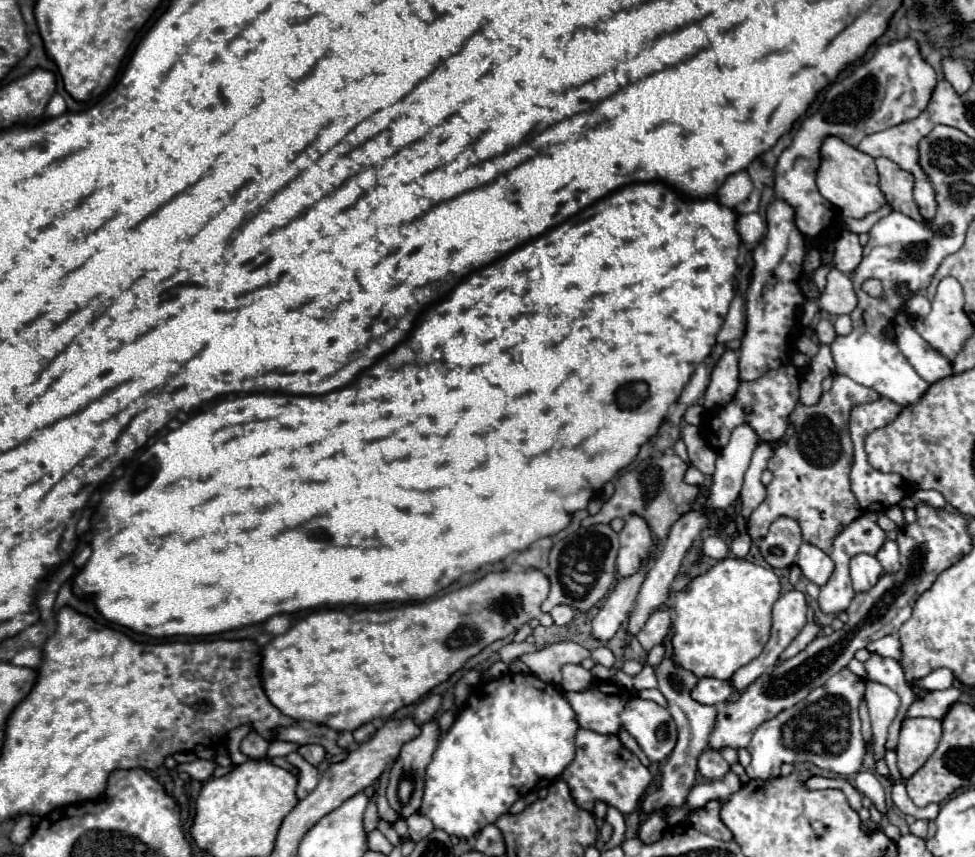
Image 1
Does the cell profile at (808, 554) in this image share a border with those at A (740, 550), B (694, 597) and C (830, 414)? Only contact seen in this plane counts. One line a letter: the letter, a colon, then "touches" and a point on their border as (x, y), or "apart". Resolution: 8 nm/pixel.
A: apart
B: apart
C: touches (815, 545)

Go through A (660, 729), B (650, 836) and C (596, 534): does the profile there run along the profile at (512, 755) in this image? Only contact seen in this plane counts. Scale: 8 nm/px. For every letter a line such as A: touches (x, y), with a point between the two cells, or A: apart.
A: touches (571, 708)
B: apart
C: apart

